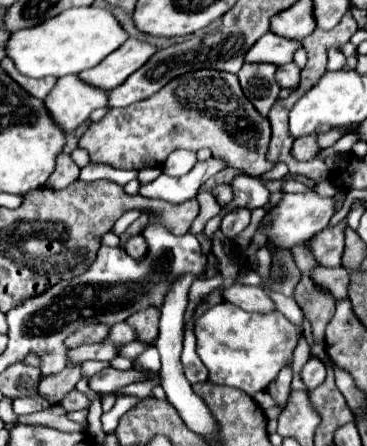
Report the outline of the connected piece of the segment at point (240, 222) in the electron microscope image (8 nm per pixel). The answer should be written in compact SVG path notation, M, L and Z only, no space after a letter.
M239 208L226 215L221 222L220 229L228 239L234 239L250 223L251 214L245 208Z

